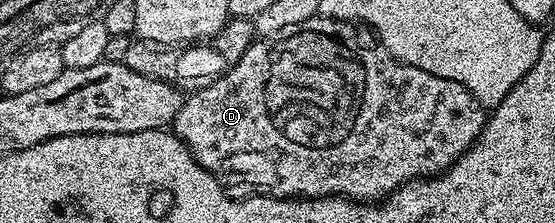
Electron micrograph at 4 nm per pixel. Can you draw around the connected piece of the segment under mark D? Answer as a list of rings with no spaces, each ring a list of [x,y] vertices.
[[[316,17],[301,21],[298,25],[289,25],[276,35],[260,38],[251,44],[246,52],[240,54],[218,77],[212,78],[207,88],[192,90],[186,96],[173,124],[174,134],[190,148],[195,160],[211,172],[234,198],[241,200],[253,195],[272,197],[306,197],[315,191],[320,197],[346,197],[356,201],[375,201],[396,191],[403,183],[412,179],[434,177],[443,174],[447,168],[456,163],[472,147],[483,124],[487,121],[488,112],[457,81],[425,73],[408,63],[400,63],[390,55],[376,38],[374,31],[363,25],[343,22],[339,19]]]

